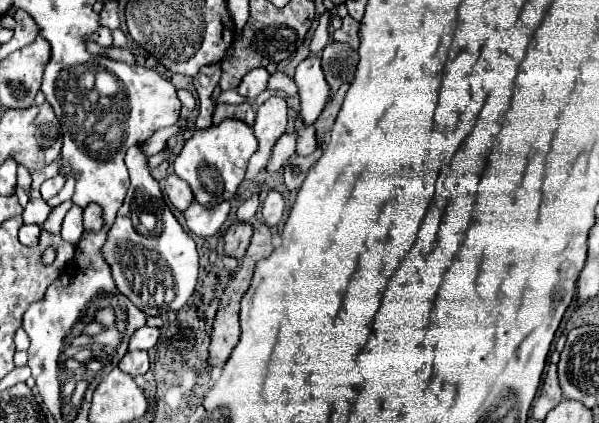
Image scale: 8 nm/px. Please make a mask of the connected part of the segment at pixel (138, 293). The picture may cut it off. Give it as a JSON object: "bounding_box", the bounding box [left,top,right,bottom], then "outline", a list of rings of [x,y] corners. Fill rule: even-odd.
{"bounding_box":[103,147,199,317],"outline":[[[129,147],[125,163],[131,175],[131,187],[103,245],[103,257],[113,271],[117,289],[145,315],[157,317],[165,311],[179,311],[197,287],[199,257],[195,241],[167,207],[159,183],[151,177],[143,149]]]}

